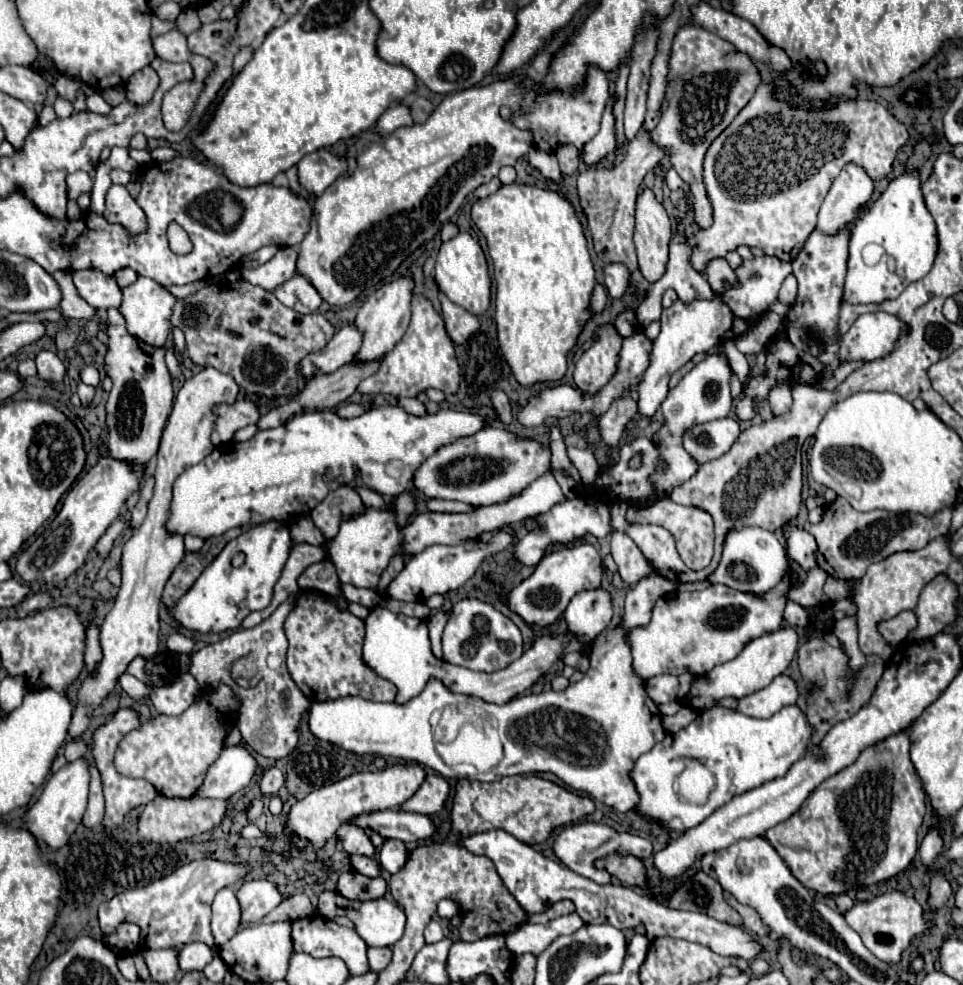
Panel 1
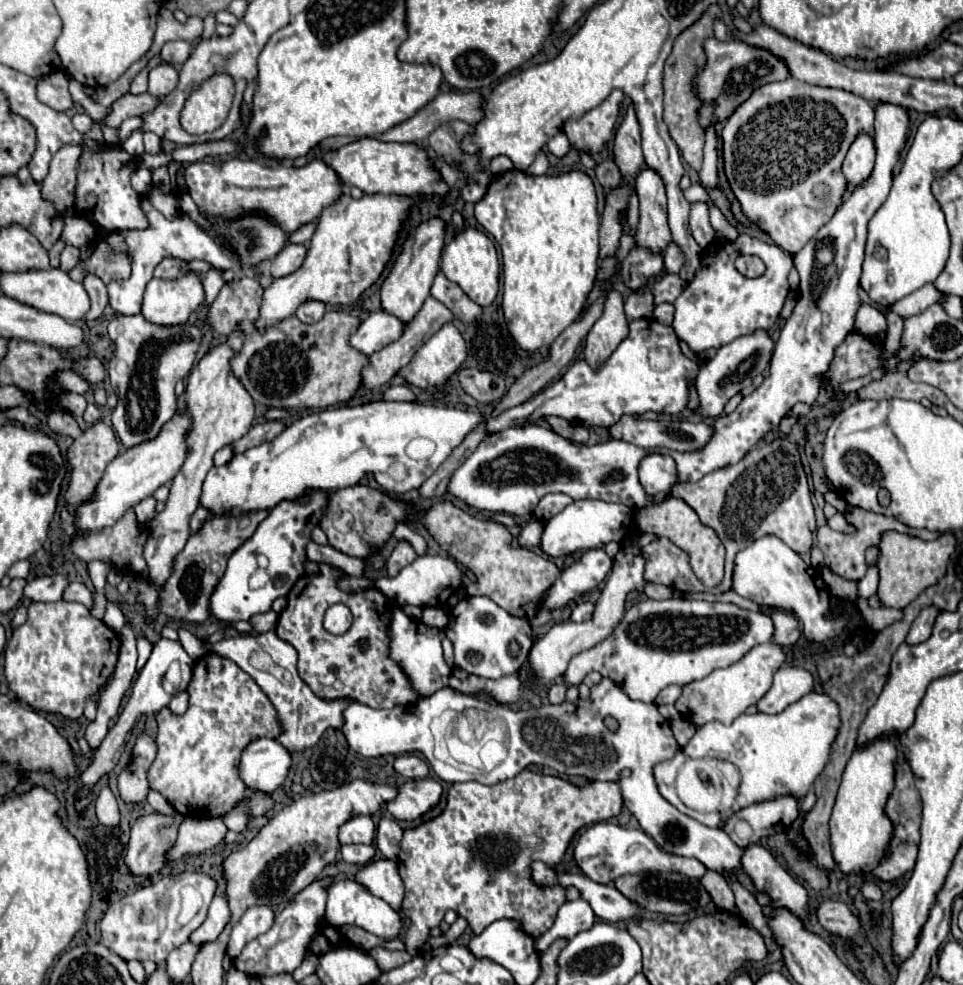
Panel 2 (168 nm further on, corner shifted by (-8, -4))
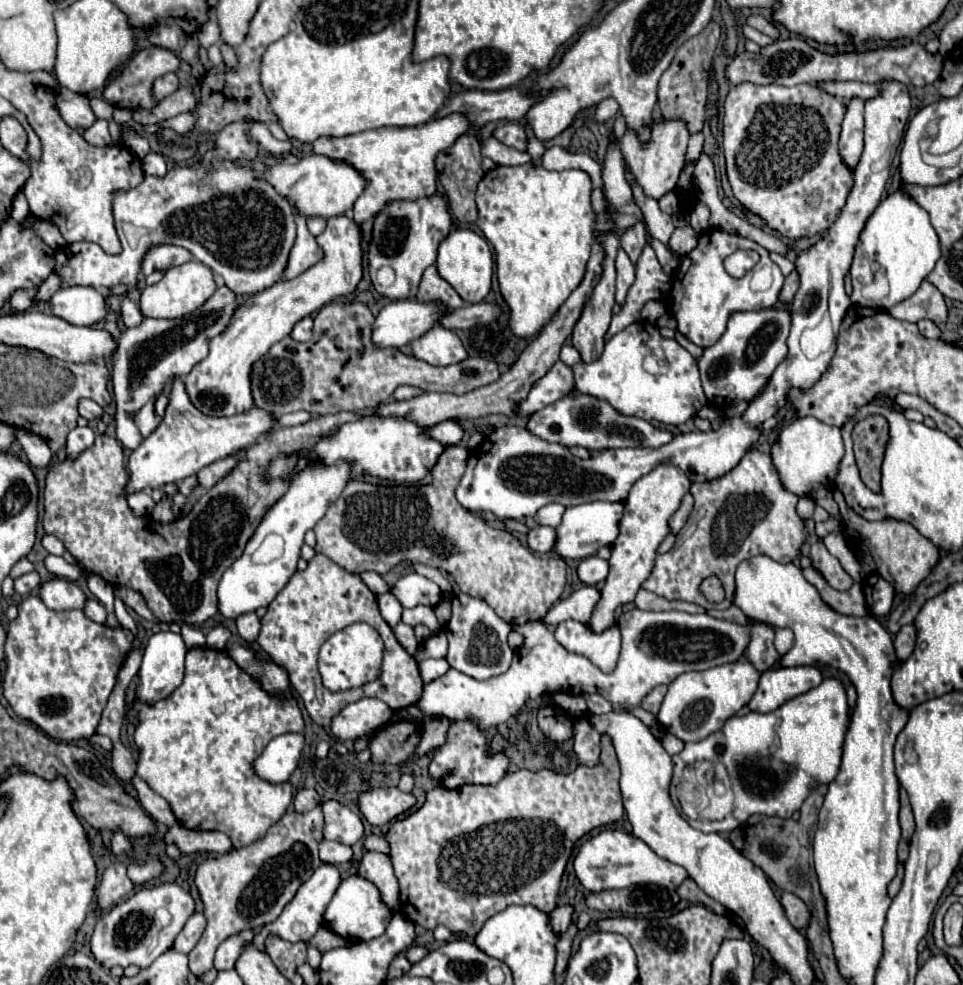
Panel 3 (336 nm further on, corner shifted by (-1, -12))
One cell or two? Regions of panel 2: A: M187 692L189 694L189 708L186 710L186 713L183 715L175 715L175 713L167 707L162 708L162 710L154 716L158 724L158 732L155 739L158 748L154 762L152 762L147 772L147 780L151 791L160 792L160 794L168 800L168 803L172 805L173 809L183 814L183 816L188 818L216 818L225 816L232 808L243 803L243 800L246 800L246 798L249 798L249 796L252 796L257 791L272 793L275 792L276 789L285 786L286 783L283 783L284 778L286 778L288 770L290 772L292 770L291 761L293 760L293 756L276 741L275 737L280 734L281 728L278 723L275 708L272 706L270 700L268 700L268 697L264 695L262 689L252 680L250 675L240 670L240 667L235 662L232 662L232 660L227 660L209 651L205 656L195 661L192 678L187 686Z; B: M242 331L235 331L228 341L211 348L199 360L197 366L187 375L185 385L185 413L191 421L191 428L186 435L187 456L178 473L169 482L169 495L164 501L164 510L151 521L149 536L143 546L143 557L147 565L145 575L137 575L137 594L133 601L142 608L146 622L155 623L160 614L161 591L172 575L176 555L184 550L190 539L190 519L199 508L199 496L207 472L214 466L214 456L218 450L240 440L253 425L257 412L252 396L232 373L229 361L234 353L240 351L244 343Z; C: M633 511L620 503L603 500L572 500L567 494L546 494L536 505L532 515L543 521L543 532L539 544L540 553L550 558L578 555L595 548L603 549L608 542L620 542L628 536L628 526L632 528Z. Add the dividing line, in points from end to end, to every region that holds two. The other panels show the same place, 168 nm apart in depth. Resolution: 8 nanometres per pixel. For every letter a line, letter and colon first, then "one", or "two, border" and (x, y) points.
A: two, border (274, 738), (256, 737), (239, 756), (238, 776), (256, 791)
B: one
C: two, border (572, 500), (557, 513), (543, 523)

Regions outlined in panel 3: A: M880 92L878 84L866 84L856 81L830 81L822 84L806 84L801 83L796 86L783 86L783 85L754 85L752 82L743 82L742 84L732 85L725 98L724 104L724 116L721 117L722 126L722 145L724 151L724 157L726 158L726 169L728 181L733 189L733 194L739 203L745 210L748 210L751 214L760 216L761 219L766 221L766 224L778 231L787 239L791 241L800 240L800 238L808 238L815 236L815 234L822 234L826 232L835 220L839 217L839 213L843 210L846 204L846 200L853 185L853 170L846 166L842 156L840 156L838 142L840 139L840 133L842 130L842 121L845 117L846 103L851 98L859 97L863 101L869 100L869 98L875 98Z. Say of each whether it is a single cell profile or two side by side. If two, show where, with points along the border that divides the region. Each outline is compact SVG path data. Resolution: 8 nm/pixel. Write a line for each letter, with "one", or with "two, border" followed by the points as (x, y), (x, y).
A: two, border (821, 84), (825, 90), (845, 103)

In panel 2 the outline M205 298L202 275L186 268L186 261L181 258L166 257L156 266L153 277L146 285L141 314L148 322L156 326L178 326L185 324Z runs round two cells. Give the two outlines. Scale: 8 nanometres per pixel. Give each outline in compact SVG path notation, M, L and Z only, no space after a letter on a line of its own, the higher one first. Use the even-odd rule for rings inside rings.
M166 257L156 266L153 277L163 280L176 280L186 274L199 275L199 272L193 272L190 268L186 268L186 261L181 258Z
M186 274L176 280L152 277L146 285L141 314L156 326L185 324L205 298L202 275Z

